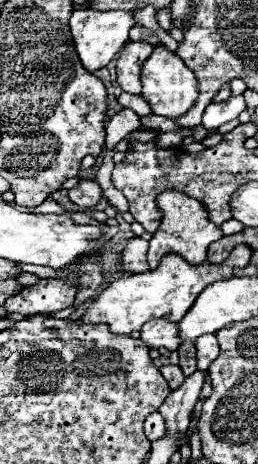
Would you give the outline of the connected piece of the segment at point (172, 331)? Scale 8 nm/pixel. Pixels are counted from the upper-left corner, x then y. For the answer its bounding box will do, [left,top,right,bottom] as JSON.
[140,319,182,351]

